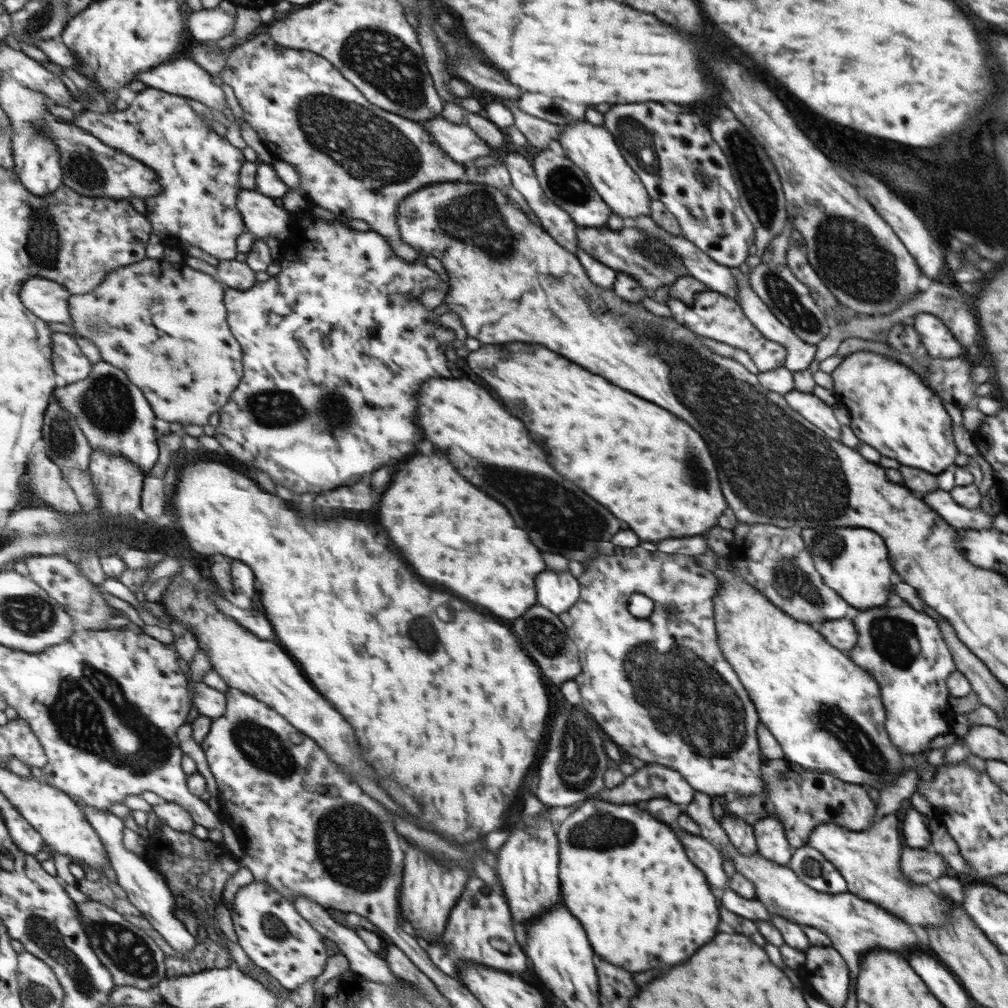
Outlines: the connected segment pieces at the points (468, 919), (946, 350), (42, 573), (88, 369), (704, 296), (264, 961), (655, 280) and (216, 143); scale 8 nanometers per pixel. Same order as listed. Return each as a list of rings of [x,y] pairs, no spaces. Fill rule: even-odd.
[[[469,878],[466,888],[466,898],[458,902],[458,910],[454,910],[454,918],[450,918],[450,930],[446,930],[444,940],[440,945],[428,945],[427,958],[432,960],[446,976],[460,980],[460,972],[454,966],[456,958],[472,960],[478,964],[486,964],[498,970],[506,972],[520,972],[526,968],[526,954],[518,948],[516,938],[514,938],[514,926],[512,926],[512,916],[510,908],[506,904],[506,899],[500,894],[496,894],[492,888],[486,886],[480,878]],[[490,938],[499,938],[510,945],[510,953],[503,954],[490,945]]]
[[[920,312],[914,316],[914,329],[920,334],[921,349],[934,358],[964,357],[964,346],[952,336],[940,318]]]
[[[38,555],[33,557],[28,556],[25,561],[33,579],[42,588],[49,591],[52,597],[58,599],[58,602],[66,606],[70,614],[74,615],[79,628],[106,630],[108,620],[115,617],[112,615],[114,608],[102,596],[104,589],[90,580],[90,576],[81,568],[77,560],[62,555]],[[78,565],[80,570],[78,570]]]
[[[55,333],[54,339],[54,363],[57,373],[66,379],[68,384],[77,384],[91,378],[95,365],[76,342],[76,336]]]
[[[718,291],[697,292],[691,301],[680,298],[670,298],[666,304],[671,310],[676,322],[689,327],[690,333],[709,338],[731,347],[746,351],[760,372],[778,369],[785,365],[786,350],[780,344],[765,338],[757,327],[746,317],[745,311],[736,299],[720,294]]]
[[[254,881],[253,884],[242,888],[236,896],[232,918],[239,937],[238,942],[249,958],[256,966],[268,970],[283,986],[295,991],[302,984],[312,982],[314,978],[321,980],[333,954],[324,939],[326,936],[298,910],[296,902],[282,895],[274,886]]]
[[[604,225],[600,227],[577,227],[577,246],[590,253],[594,259],[617,272],[633,275],[634,278],[652,290],[660,286],[673,285],[678,278],[689,275],[680,255],[668,243],[636,226],[626,225],[619,231]]]
[[[149,87],[137,93],[136,99],[133,101],[131,105],[127,109],[117,110],[115,112],[108,111],[107,113],[95,112],[86,110],[86,112],[78,112],[75,116],[75,124],[92,132],[92,134],[97,135],[97,138],[100,138],[104,143],[109,144],[110,146],[114,146],[114,148],[118,148],[118,150],[122,150],[124,154],[130,154],[132,158],[138,158],[140,162],[146,164],[146,166],[150,166],[150,168],[154,168],[156,170],[156,174],[160,176],[158,182],[162,182],[162,188],[164,188],[164,193],[160,193],[160,195],[148,197],[145,200],[147,206],[147,216],[153,222],[154,230],[160,238],[162,238],[163,243],[167,247],[179,249],[182,252],[185,252],[186,245],[192,244],[192,246],[198,246],[208,254],[214,256],[220,261],[223,260],[236,260],[238,258],[238,238],[244,234],[244,232],[249,231],[245,221],[245,215],[242,214],[241,207],[238,202],[240,201],[241,190],[243,188],[241,181],[241,174],[246,164],[246,156],[244,156],[244,150],[240,148],[236,148],[230,140],[227,140],[226,137],[220,136],[216,130],[212,126],[210,126],[210,122],[208,123],[194,108],[192,108],[192,104],[188,102],[185,96],[177,95],[171,92],[166,92],[162,89],[157,89],[154,87]]]

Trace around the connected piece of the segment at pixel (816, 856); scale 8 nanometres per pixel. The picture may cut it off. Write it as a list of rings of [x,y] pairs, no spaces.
[[[809,845],[794,849],[793,861],[787,866],[814,890],[828,894],[847,891],[847,883],[839,870],[836,870],[834,864],[830,864],[823,854]]]

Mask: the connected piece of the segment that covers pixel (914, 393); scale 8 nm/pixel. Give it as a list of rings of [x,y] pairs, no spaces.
[[[859,351],[847,356],[831,376],[833,395],[848,410],[849,426],[861,442],[876,448],[882,456],[932,474],[940,474],[954,464],[958,450],[952,438],[952,420],[940,398],[918,374],[881,354]]]

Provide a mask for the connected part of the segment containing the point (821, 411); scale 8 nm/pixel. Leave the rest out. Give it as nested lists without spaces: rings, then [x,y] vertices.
[[[794,389],[785,395],[786,403],[798,414],[820,427],[830,438],[840,441],[842,425],[836,420],[833,408],[812,393],[800,393]]]

